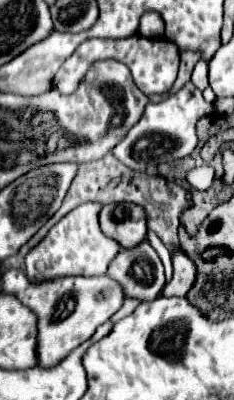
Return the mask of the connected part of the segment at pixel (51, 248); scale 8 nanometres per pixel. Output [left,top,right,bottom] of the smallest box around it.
[26,202,120,282]

